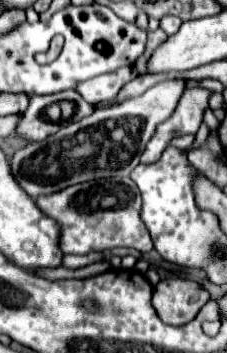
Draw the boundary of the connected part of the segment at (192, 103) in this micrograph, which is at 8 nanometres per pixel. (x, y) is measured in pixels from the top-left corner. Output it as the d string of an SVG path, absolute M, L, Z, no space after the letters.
M193 86L187 88L175 108L175 112L157 126L153 138L149 140L141 162L149 164L155 162L157 158L161 158L161 152L169 146L169 142L175 136L185 136L185 134L195 134L203 122L203 114L209 108L209 98L211 98L211 90L201 88L201 86Z

